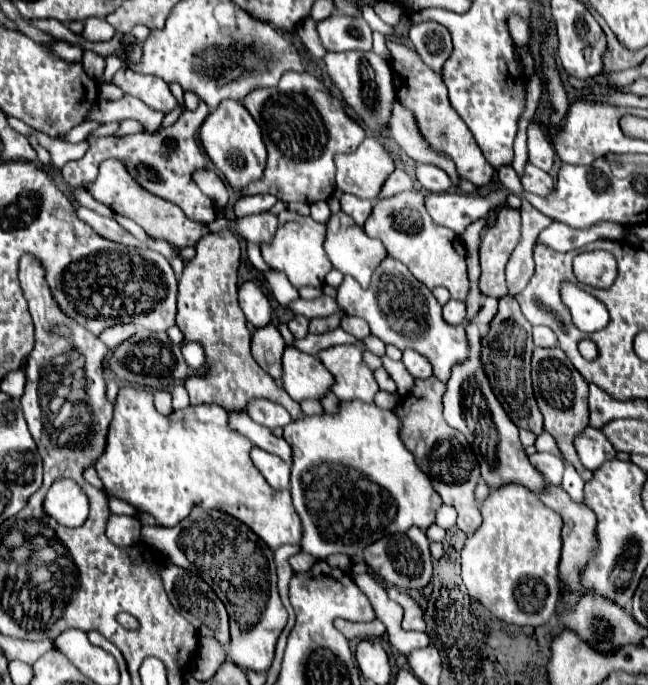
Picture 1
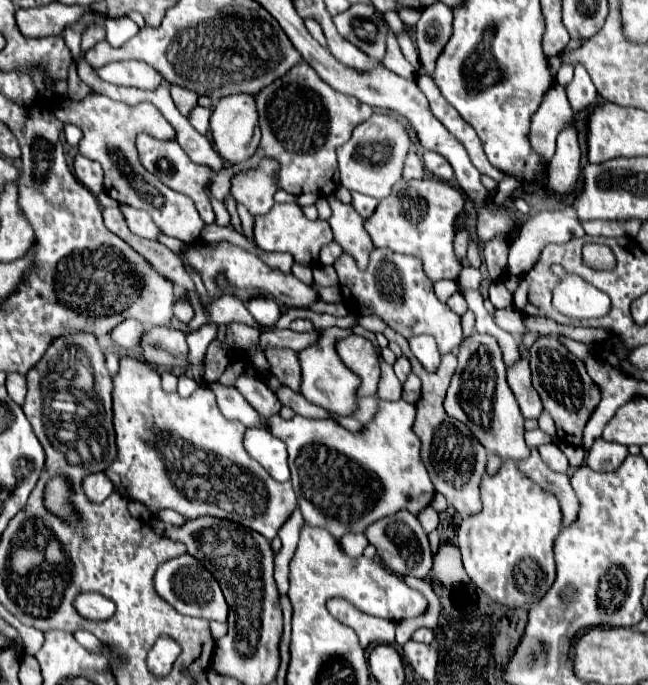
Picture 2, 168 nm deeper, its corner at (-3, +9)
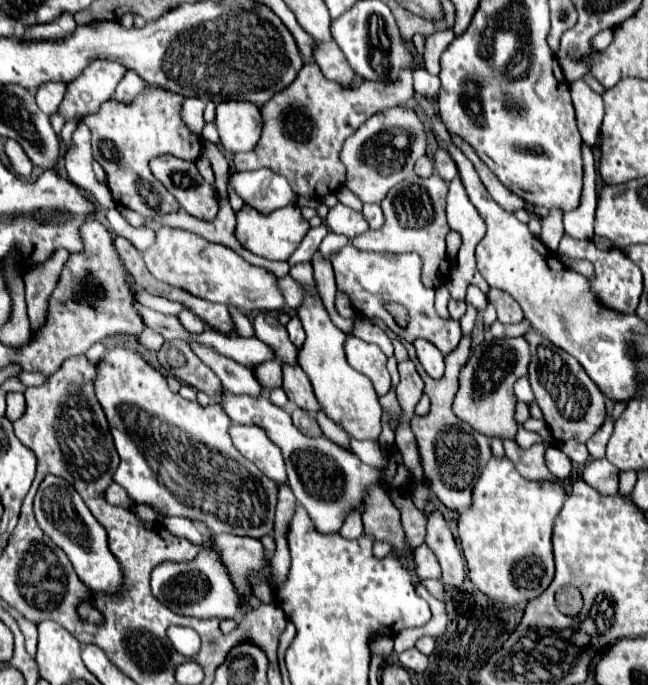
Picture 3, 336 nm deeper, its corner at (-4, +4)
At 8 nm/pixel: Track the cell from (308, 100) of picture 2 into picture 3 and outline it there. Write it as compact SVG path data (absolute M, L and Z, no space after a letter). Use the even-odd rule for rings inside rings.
M314 62L304 64L298 78L260 108L264 118L260 142L252 152L234 154L236 170L272 168L288 178L288 184L298 196L322 200L326 194L336 192L346 178L344 164L338 156L344 140L354 134L372 114L410 102L414 92L412 70L404 68L394 82L364 80L362 86L350 90L338 88L340 86L330 82Z

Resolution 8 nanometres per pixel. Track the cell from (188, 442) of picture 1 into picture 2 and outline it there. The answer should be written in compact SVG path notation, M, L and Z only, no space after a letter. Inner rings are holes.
M121 357L119 371L113 375L113 425L117 433L117 459L105 469L105 475L113 481L117 493L147 505L153 517L161 509L173 509L187 519L211 515L241 523L271 541L297 507L291 481L277 483L253 457L249 457L243 447L245 425L229 421L219 413L215 395L209 387L197 387L187 399L179 397L179 393L165 393L159 373L151 365L133 357Z

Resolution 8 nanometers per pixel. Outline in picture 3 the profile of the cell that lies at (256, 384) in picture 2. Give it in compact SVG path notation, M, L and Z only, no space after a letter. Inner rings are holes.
M190 346L190 348L208 368L212 368L212 372L222 380L228 392L236 396L246 394L250 398L258 398L262 394L262 386L258 384L254 372L246 370L246 366L238 366L236 362L222 358L220 354L214 354L214 350L206 350L204 346Z

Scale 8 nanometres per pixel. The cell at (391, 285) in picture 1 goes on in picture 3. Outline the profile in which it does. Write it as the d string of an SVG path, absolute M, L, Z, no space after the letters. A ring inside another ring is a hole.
M346 244L338 254L330 258L334 272L336 272L336 286L340 292L344 292L354 310L366 318L378 316L382 318L390 330L406 338L408 342L414 342L416 338L430 340L442 354L450 354L460 338L460 322L452 318L440 318L438 312L434 310L434 290L426 288L422 284L422 258L414 252L410 254L380 254L380 252L362 252L354 248L352 244ZM388 302L404 304L408 310L408 324L402 328L394 316L386 310Z

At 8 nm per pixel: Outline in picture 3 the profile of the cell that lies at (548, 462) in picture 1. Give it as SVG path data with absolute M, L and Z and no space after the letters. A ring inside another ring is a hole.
M556 446L546 448L546 466L550 472L554 472L558 478L568 478L572 472L570 458Z

